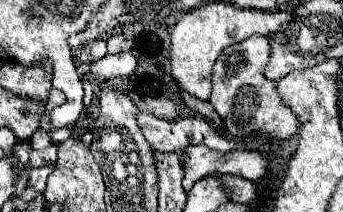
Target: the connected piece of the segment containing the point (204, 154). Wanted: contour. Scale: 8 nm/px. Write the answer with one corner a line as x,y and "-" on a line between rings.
187,146
183,152
183,188
185,192
191,190
191,186
209,176
209,174
235,174
251,182
259,182
267,170
269,162
259,152
247,152
247,150
235,150
229,154
219,154
215,150
209,150
207,146

